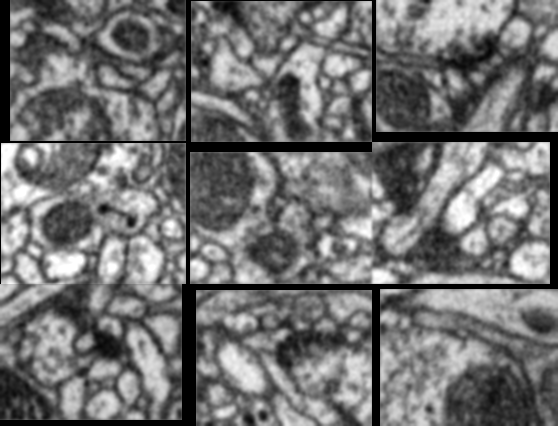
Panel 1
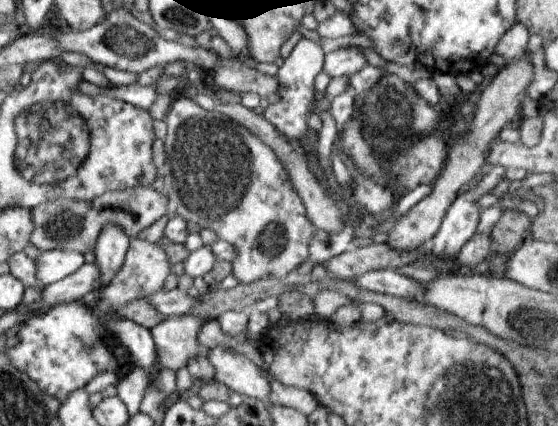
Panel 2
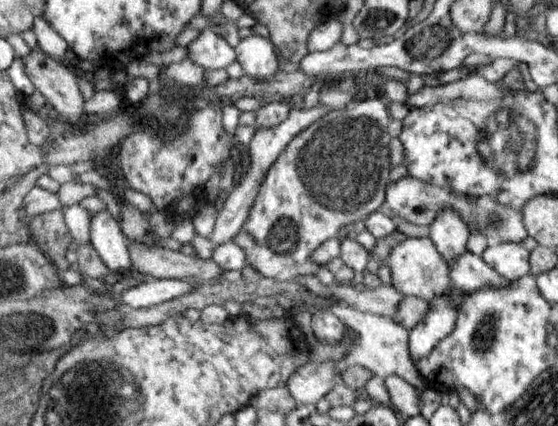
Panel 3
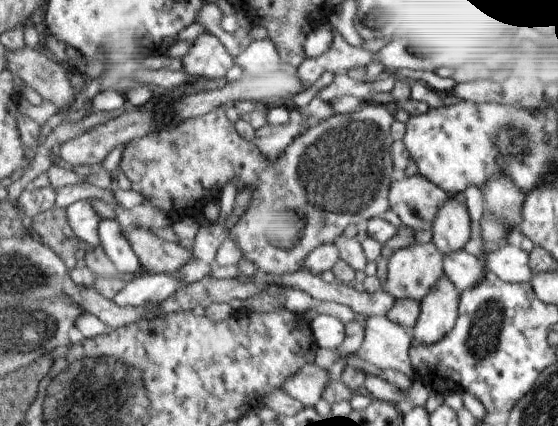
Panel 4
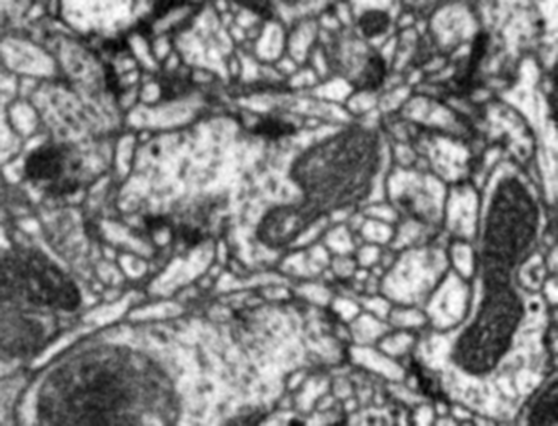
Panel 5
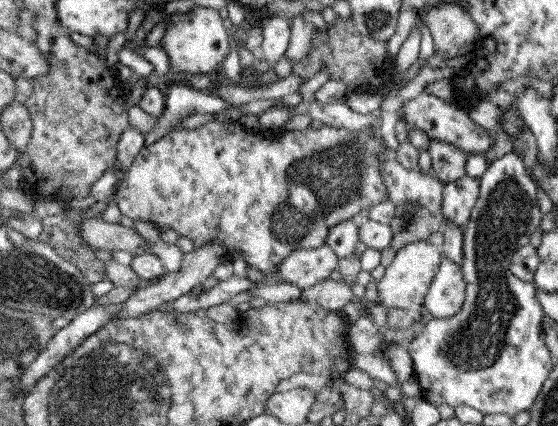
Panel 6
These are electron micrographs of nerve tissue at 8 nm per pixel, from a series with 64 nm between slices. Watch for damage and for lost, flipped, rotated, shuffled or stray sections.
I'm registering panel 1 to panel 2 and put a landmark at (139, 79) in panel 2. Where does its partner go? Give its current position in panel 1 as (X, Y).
(144, 74)

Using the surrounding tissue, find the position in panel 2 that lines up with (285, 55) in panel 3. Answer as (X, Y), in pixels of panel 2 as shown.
(273, 58)

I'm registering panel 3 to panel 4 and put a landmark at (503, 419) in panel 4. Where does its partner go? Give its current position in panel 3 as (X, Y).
(502, 423)

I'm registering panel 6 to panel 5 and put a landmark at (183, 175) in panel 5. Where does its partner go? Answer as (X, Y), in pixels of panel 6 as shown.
(180, 177)

